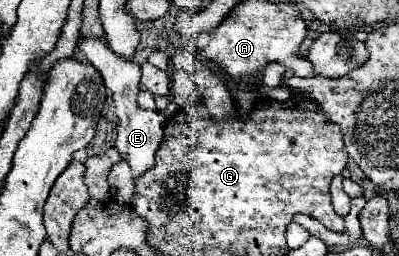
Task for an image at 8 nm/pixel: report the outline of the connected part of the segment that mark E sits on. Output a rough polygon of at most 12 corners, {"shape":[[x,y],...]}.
{"shape":[[99,38],[79,50],[103,76],[119,116],[121,162],[109,172],[119,204],[155,164],[167,118],[139,110],[141,68]]}

